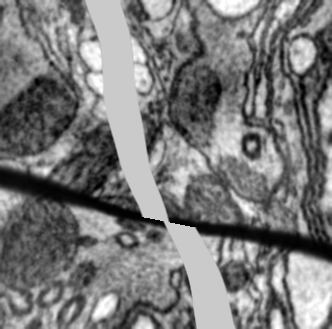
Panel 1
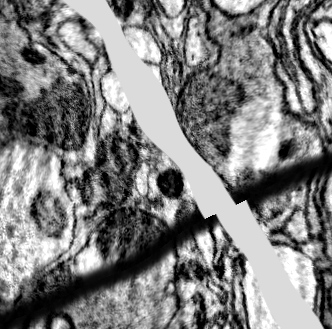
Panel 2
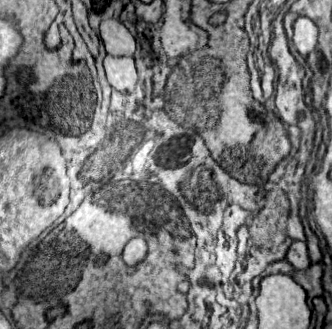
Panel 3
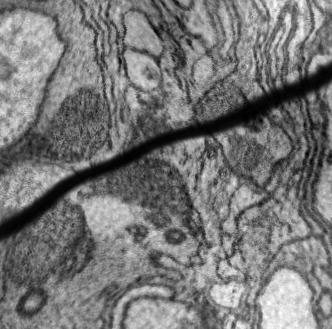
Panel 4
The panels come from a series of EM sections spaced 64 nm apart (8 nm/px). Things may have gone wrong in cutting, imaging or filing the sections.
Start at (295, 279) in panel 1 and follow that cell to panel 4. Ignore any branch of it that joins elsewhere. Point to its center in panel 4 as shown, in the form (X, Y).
(289, 325)

